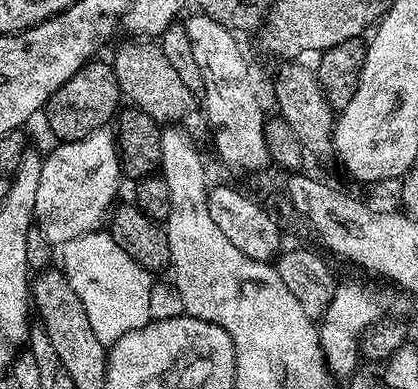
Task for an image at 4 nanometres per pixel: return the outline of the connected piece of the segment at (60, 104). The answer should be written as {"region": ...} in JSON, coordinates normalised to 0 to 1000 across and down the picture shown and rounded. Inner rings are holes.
{"region":[[[213,154],[194,180],[177,185],[177,195],[167,195],[167,206],[158,206],[158,216],[148,216],[148,226],[139,226],[139,237],[129,237],[129,247],[120,247],[110,296],[134,360],[175,365],[215,339],[251,332],[270,311],[289,270],[285,262],[292,262],[287,219],[266,167],[256,157],[239,157]]]}

